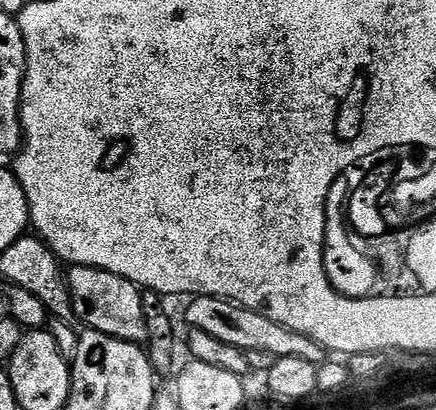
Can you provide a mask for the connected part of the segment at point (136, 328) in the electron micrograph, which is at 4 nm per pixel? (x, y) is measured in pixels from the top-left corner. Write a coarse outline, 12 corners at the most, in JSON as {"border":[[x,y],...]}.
{"border":[[95,266],[64,281],[83,327],[147,341],[143,291]]}

